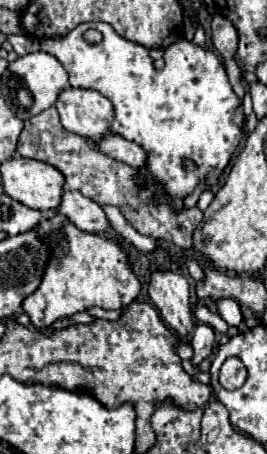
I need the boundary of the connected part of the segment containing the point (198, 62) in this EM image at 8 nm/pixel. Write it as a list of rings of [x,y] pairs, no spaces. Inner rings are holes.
[[[84,22],[64,38],[40,40],[40,46],[62,62],[72,88],[92,88],[112,102],[114,134],[148,150],[146,168],[164,184],[168,196],[186,198],[200,180],[206,180],[206,190],[216,184],[244,132],[234,124],[234,110],[240,100],[228,82],[224,64],[212,50],[182,38],[164,50],[166,66],[156,70],[148,48],[118,36],[106,22]],[[88,28],[102,32],[104,40],[94,46],[88,44],[84,40]],[[184,158],[196,162],[198,168],[184,170]]]

